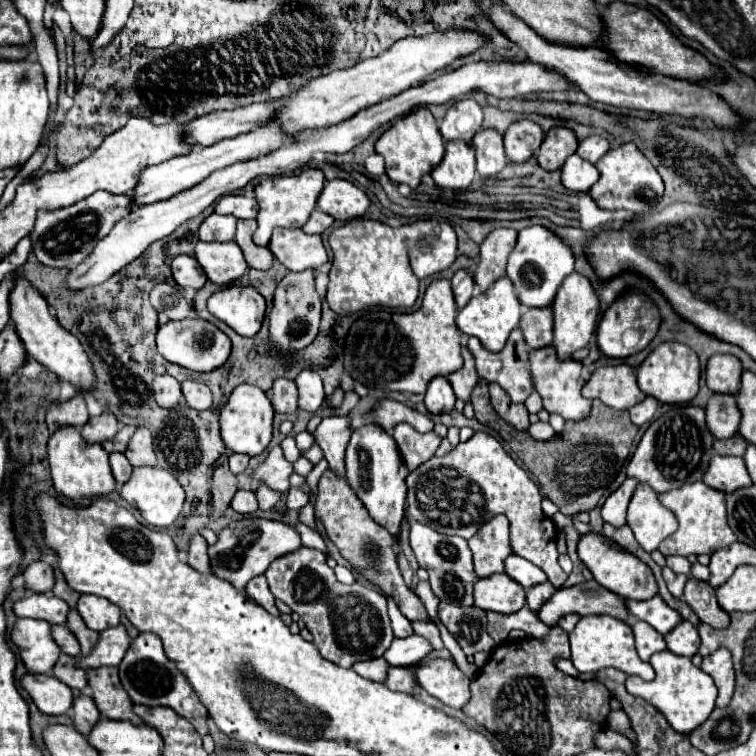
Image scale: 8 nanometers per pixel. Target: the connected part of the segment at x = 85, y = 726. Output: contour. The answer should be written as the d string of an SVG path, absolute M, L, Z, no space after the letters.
M79 694L73 700L73 726L75 726L75 730L83 736L89 736L89 732L93 730L97 720L99 720L99 710L95 708L95 702L91 700L91 696Z

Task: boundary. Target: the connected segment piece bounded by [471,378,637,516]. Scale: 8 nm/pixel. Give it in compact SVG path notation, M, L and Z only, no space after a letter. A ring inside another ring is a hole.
M479 378L471 394L471 404L475 408L475 418L495 430L513 452L525 462L525 466L539 480L541 490L559 508L561 514L573 516L579 512L589 512L597 506L601 496L607 492L611 482L623 468L631 444L637 434L637 426L631 424L627 412L611 410L603 402L593 400L591 414L581 422L565 422L565 428L549 440L535 440L527 430L515 430L511 424L501 420L489 404L489 382Z

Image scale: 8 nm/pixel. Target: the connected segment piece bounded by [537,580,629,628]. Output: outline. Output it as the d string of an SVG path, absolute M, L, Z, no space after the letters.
M595 580L571 588L559 588L539 610L537 616L547 626L555 626L565 614L607 614L619 620L629 620L627 608L619 596L599 586Z

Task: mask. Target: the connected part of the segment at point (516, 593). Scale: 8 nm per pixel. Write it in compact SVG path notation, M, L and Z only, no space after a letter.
M505 574L477 580L473 598L477 608L501 614L511 614L525 606L525 590Z

